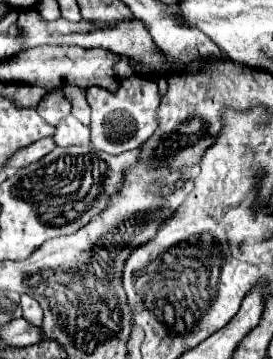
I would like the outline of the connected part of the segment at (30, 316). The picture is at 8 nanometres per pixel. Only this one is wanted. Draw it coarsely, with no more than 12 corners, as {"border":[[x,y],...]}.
{"border":[[21,296],[23,318],[41,326],[41,306],[29,296]]}

